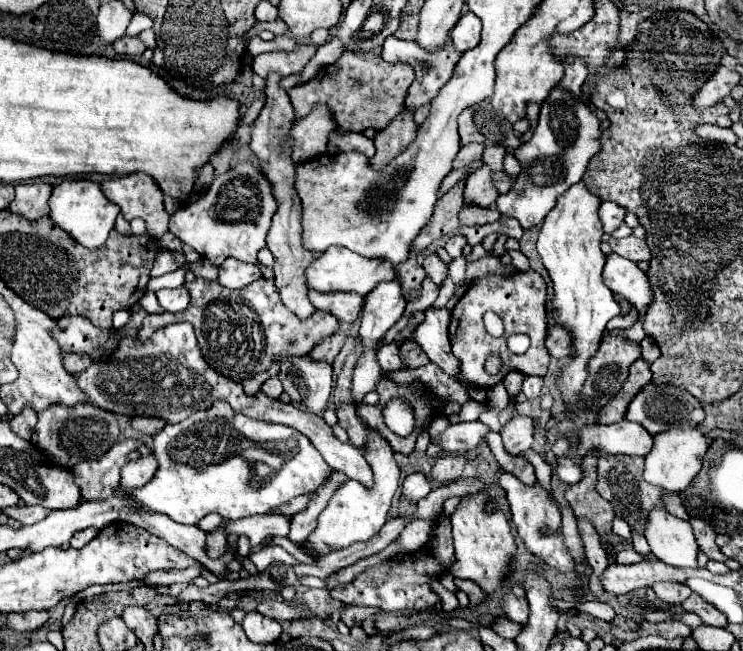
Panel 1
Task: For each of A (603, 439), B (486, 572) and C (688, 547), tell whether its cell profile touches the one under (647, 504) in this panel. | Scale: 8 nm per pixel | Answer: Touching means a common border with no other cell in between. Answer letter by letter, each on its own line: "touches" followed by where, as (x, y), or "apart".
A: touches (627, 455)
B: apart
C: touches (649, 517)

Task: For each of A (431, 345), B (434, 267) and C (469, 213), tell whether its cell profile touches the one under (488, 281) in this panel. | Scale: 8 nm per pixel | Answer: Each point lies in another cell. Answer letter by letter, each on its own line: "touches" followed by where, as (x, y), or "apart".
A: touches (451, 346)
B: apart
C: apart

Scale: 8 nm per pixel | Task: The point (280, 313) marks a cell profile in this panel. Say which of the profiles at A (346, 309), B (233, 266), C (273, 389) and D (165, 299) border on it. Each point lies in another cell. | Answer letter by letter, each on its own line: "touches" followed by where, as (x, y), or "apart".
A: touches (330, 313)
B: touches (239, 287)
C: touches (266, 380)
D: touches (187, 305)

